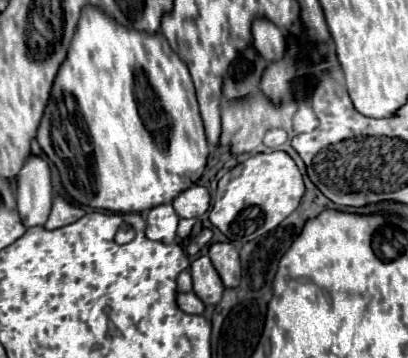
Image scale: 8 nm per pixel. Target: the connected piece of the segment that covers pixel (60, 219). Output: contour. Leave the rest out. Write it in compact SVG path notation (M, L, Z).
M55 196L53 200L53 210L51 210L51 216L49 220L45 222L45 228L47 230L57 230L61 226L67 226L71 222L77 222L81 216L85 216L85 210L69 200L65 200L63 196Z

